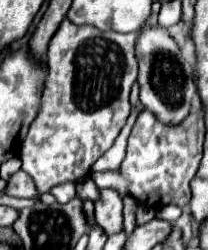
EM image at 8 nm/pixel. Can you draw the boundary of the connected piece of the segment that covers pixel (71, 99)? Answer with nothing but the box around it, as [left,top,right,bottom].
[20,19,138,193]

